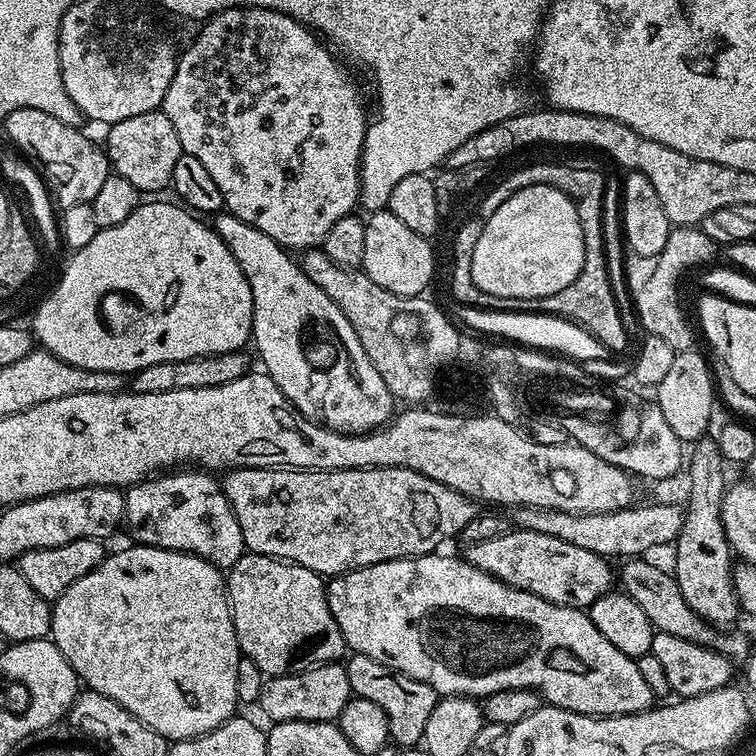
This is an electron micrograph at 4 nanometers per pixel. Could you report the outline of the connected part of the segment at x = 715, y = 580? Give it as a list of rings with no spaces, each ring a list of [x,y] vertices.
[[[709,434],[695,441],[690,448],[690,459],[686,464],[688,480],[692,483],[692,493],[688,496],[682,530],[674,541],[676,548],[676,568],[674,575],[686,606],[695,616],[700,616],[707,624],[717,630],[728,630],[739,616],[742,609],[736,591],[732,585],[734,553],[728,545],[724,527],[720,521],[720,507],[724,501],[726,461],[720,452],[720,441]]]

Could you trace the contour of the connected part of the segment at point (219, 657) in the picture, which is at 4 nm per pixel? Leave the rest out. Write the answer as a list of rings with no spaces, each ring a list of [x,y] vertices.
[[[136,544],[105,555],[97,568],[74,582],[52,604],[50,638],[91,691],[114,698],[169,742],[193,740],[231,720],[238,708],[240,643],[228,608],[226,576],[189,552]]]

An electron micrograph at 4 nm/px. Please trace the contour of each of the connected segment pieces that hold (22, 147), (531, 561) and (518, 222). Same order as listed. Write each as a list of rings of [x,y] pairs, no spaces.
[[[29,108],[14,110],[9,116],[3,117],[2,124],[4,124],[5,134],[16,143],[15,151],[40,173],[46,181],[49,193],[61,209],[79,204],[91,204],[94,194],[98,194],[102,182],[106,182],[106,178],[110,175],[108,157],[101,145],[99,148],[84,133],[84,130],[70,126],[66,122],[58,122],[58,118],[54,118],[54,114],[46,114],[46,110],[30,110]]]
[[[509,530],[498,538],[490,538],[490,542],[474,542],[465,547],[463,559],[478,570],[506,582],[512,588],[521,588],[530,594],[538,594],[538,598],[546,598],[546,602],[554,602],[558,606],[587,610],[598,598],[614,588],[614,568],[609,561],[598,554],[590,554],[590,550],[581,550],[574,542],[562,542],[562,538],[550,538],[550,534],[538,534],[523,530]]]
[[[532,185],[518,190],[510,198],[507,198],[506,202],[501,204],[498,210],[488,214],[483,223],[484,229],[482,230],[482,234],[479,235],[478,244],[473,248],[471,266],[474,282],[480,287],[481,293],[485,296],[518,298],[525,302],[531,302],[539,296],[549,296],[550,294],[558,294],[558,290],[566,290],[566,286],[570,286],[570,282],[574,282],[574,278],[578,278],[578,274],[584,268],[584,235],[582,234],[582,227],[579,225],[576,207],[566,193],[554,186]]]

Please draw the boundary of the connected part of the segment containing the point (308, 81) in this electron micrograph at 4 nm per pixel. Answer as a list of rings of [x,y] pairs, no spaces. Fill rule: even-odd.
[[[227,8],[215,16],[209,16],[199,28],[200,33],[193,38],[192,45],[185,52],[179,53],[174,78],[170,82],[170,90],[166,90],[162,105],[166,118],[170,118],[170,126],[174,126],[174,134],[178,134],[181,153],[190,158],[198,158],[198,162],[206,166],[210,178],[214,178],[214,183],[218,185],[218,190],[222,190],[224,208],[227,211],[242,222],[262,230],[262,234],[274,238],[274,242],[278,242],[281,248],[312,250],[323,245],[326,230],[330,230],[330,226],[334,226],[338,218],[353,215],[360,199],[360,156],[364,153],[366,119],[364,120],[364,108],[360,105],[355,82],[332,57],[333,49],[313,29],[292,16],[287,16],[285,12],[275,12],[269,8]]]

